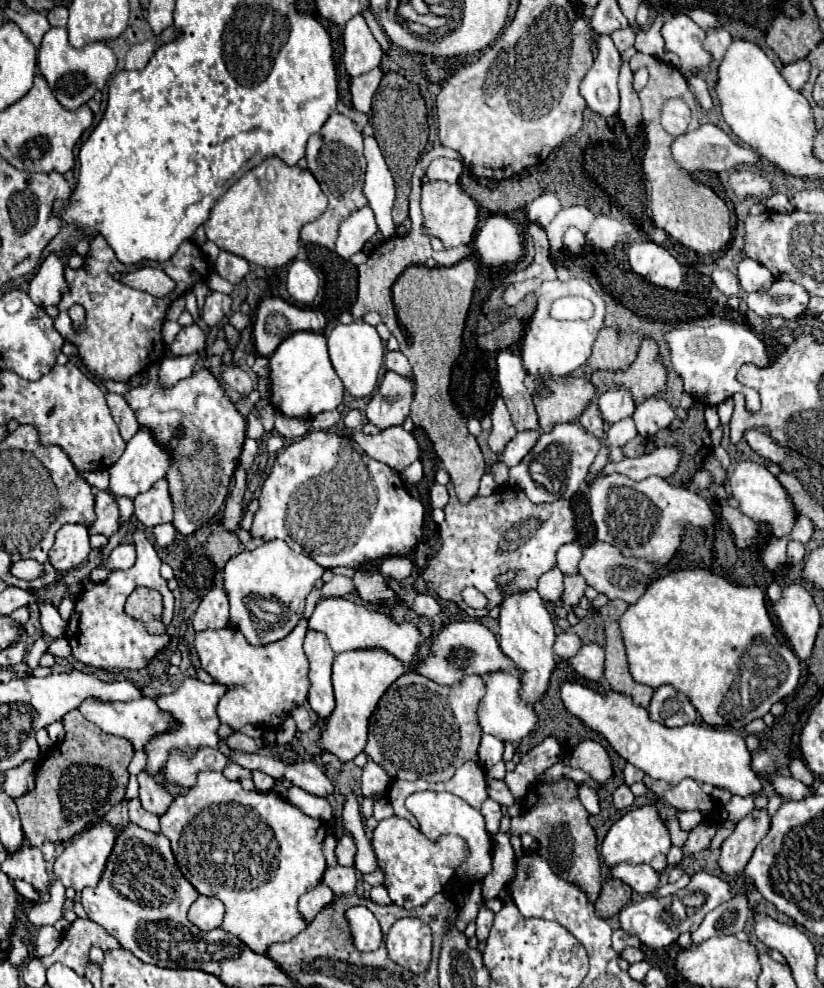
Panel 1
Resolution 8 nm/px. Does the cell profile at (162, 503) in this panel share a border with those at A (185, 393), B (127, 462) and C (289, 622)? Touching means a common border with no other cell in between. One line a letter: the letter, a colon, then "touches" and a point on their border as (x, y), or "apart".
A: touches (171, 498)
B: touches (149, 488)
C: apart

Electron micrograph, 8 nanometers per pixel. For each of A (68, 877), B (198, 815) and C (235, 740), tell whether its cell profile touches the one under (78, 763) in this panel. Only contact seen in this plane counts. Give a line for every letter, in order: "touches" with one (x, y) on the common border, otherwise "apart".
A: touches (80, 833)
B: apart
C: apart

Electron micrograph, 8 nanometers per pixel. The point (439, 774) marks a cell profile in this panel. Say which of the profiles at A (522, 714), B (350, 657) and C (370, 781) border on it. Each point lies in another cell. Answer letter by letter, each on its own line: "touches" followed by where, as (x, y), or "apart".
A: touches (478, 706)
B: touches (377, 704)
C: touches (380, 766)

